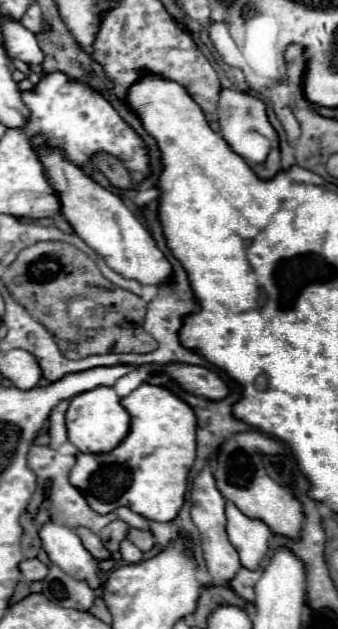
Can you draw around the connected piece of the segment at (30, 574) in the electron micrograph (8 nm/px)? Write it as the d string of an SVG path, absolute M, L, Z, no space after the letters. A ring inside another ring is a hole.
M33 558L33 560L23 560L23 562L19 564L19 570L21 570L21 574L25 576L27 582L43 580L43 576L47 574L47 566L45 566L43 562L39 562L37 558Z

